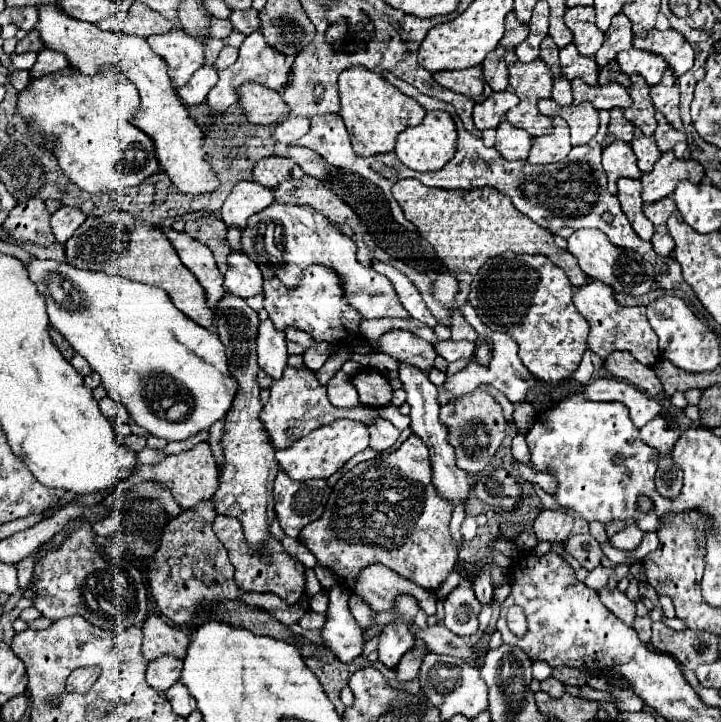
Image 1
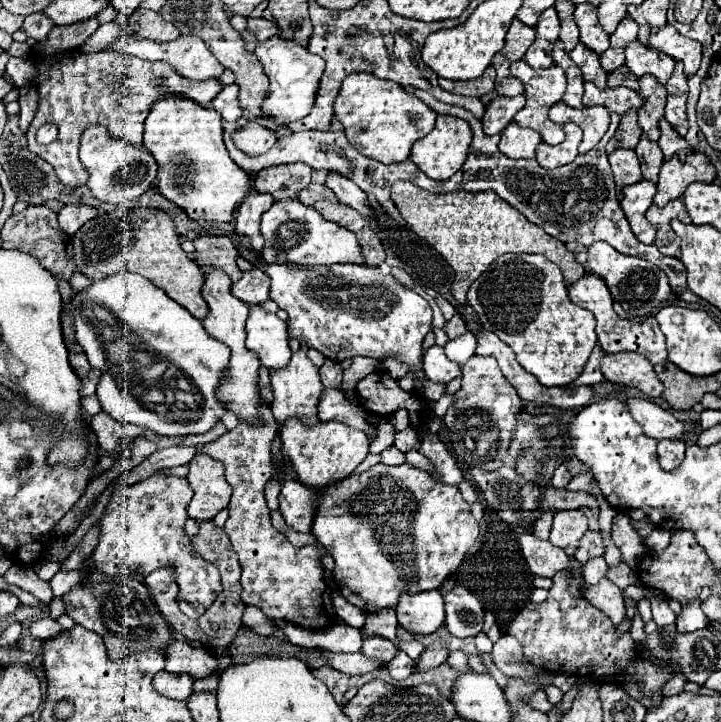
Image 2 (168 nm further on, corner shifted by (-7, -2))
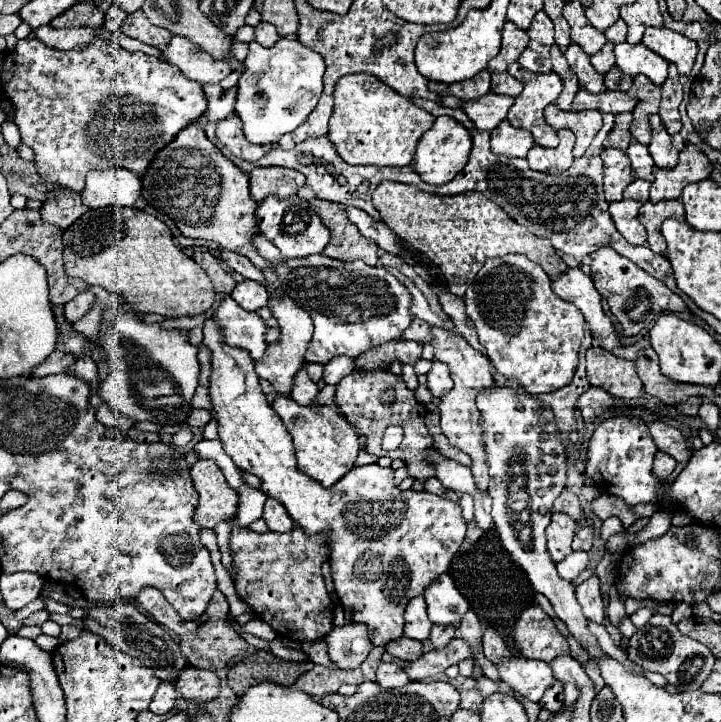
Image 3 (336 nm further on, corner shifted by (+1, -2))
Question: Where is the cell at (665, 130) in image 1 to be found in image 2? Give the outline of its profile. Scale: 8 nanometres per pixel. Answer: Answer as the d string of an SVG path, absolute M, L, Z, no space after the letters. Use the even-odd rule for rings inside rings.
M665 118L659 120L659 128L661 128L661 138L659 138L659 146L663 150L665 160L673 158L675 154L683 154L687 150L687 140L683 136L679 136L673 126L669 126L669 122Z

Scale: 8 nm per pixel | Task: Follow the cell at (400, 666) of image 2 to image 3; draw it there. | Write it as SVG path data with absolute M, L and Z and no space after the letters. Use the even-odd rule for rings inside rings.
M381 662L381 664L377 666L375 676L377 676L375 682L377 682L381 688L385 688L385 690L401 688L401 686L405 686L407 682L411 682L409 676L407 676L407 672L405 672L399 664L395 664L395 662Z

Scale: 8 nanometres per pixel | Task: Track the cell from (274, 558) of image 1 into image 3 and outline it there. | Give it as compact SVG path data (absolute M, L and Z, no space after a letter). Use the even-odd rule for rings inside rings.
M229 520L231 526L231 550L233 564L239 568L239 580L235 582L237 594L243 602L255 608L255 616L265 620L277 634L295 642L315 642L325 638L333 628L333 600L325 588L321 566L329 558L329 538L325 534L305 534L299 526L291 532L277 534L257 534L247 528L235 528L235 520Z

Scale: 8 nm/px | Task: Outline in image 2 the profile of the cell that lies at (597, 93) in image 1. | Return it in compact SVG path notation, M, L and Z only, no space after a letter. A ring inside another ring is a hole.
M585 82L585 94L583 94L583 106L605 106L609 112L615 114L623 114L625 110L631 108L639 108L643 104L641 96L625 86L617 86L617 88L603 88L599 90L595 84Z

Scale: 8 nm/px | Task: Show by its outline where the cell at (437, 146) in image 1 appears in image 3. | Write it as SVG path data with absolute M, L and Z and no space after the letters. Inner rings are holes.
M439 116L429 132L425 132L425 138L419 142L415 152L415 166L417 174L423 182L433 186L443 186L451 182L467 164L471 152L471 134L463 124L459 124L451 116Z

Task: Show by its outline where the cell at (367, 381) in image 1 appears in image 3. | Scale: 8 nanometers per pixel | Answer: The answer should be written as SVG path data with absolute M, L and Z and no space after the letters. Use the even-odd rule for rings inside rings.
M375 368L375 370L353 370L351 374L347 374L337 384L335 404L339 406L339 410L347 418L347 422L361 436L365 436L365 450L369 454L389 456L393 460L395 458L403 460L405 466L407 466L409 476L415 478L415 480L419 480L419 482L425 482L425 480L429 480L429 478L435 476L435 466L431 464L429 454L427 454L429 448L435 450L435 442L433 442L433 438L431 438L431 434L429 434L427 426L425 426L427 408L415 400L415 394L405 386L405 382L403 382L401 376L395 376L389 370L381 370L381 368ZM387 388L393 388L397 392L397 400L393 404L381 404L379 402L381 392L387 390ZM391 424L399 424L405 430L405 438L403 438L403 442L401 442L401 446L397 450L385 452L381 448L381 438L383 438L385 428L391 426Z

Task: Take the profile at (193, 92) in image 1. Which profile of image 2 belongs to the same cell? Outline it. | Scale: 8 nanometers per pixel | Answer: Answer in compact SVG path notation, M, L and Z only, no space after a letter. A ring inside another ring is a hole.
M73 50L73 52L49 56L49 58L33 56L33 62L39 68L39 74L35 78L35 82L39 86L37 88L39 90L39 106L37 106L37 114L31 122L31 126L27 130L27 146L37 156L43 156L43 160L47 160L55 168L57 176L65 182L65 186L71 186L71 188L77 188L87 182L87 172L79 162L77 150L79 150L81 132L91 122L105 124L109 128L109 134L115 138L129 140L129 144L141 144L143 122L149 114L153 100L161 92L173 90L173 92L179 92L179 94L195 100L203 108L209 108L211 100L223 88L223 84L217 78L189 80L189 78L179 76L165 62L149 62L149 60L141 60L141 58L135 58L131 54L117 52L117 50L103 50L103 52L93 52L93 54ZM119 84L129 92L127 98L123 98L115 90L115 86L119 86ZM45 122L55 122L55 126L59 128L57 140L49 146L43 146L35 140L37 128Z

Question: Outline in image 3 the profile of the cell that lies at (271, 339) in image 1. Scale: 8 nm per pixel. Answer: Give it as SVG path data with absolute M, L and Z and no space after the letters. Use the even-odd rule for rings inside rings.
M225 296L225 300L215 310L213 320L221 328L225 344L247 350L253 360L263 356L267 348L263 338L267 326L255 312L245 312L231 296Z

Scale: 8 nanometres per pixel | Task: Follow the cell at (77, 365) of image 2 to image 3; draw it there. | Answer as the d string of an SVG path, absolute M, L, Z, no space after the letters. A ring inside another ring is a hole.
M53 350L43 364L33 368L31 376L41 378L41 376L51 376L51 374L61 374L61 372L67 370L69 364L73 364L73 356L71 354L61 352L61 350Z

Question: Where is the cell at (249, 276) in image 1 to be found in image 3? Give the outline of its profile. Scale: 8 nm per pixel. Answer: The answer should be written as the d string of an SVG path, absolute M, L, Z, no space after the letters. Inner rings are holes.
M243 280L241 284L237 284L231 296L241 308L251 310L251 312L267 306L267 300L269 300L265 286L259 282L251 282L251 280Z

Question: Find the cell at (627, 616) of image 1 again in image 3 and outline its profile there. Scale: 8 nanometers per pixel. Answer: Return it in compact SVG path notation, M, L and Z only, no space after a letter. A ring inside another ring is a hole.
M591 576L583 584L579 584L575 590L577 590L577 600L579 600L581 608L583 608L585 618L591 620L591 622L601 624L603 618L605 618L605 604L603 604L599 588L601 588L599 578Z

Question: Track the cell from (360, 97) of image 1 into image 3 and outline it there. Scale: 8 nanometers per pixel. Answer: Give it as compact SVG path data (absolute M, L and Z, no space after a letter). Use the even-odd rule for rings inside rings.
M347 74L347 76L339 78L333 98L335 98L335 110L333 110L333 116L329 122L327 138L333 142L337 154L347 164L353 164L353 166L365 166L365 164L409 166L415 156L417 142L435 122L433 114L425 112L423 108L417 108L409 98L393 92L387 84L383 84L379 78L375 78L371 74Z

